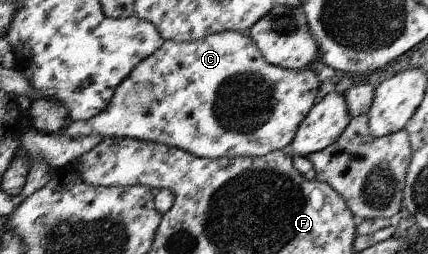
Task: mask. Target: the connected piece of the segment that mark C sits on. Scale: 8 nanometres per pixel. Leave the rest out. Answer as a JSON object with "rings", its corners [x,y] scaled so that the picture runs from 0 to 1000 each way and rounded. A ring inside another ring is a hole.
{"rings":[[[521,122],[498,138],[484,138],[474,154],[456,161],[400,161],[388,157],[386,169],[360,213],[353,213],[339,240],[322,248],[311,287],[297,295],[292,319],[276,339],[273,362],[259,386],[257,413],[238,437],[236,449],[222,453],[220,465],[203,476],[171,472],[152,508],[143,508],[140,531],[161,531],[161,539],[182,539],[185,531],[236,531],[259,535],[266,543],[301,543],[353,555],[393,571],[395,579],[414,579],[414,587],[446,598],[456,614],[470,622],[612,622],[617,610],[631,606],[640,594],[666,587],[671,571],[687,555],[689,528],[696,524],[699,496],[706,492],[708,469],[724,449],[741,390],[741,343],[745,319],[736,303],[731,280],[722,272],[671,272],[664,264],[645,260],[612,217],[593,154],[586,154],[582,134],[568,138],[556,122]]]}

